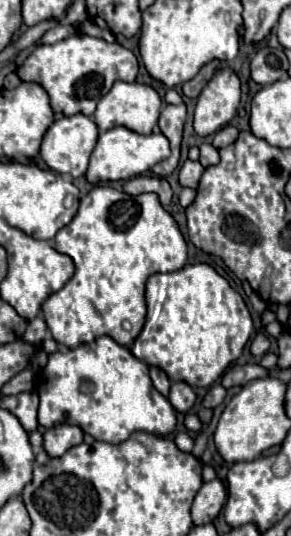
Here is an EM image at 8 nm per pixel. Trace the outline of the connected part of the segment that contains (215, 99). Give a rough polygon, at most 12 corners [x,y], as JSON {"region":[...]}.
{"region":[[217,70],[195,106],[193,128],[211,136],[241,100],[233,70]]}

